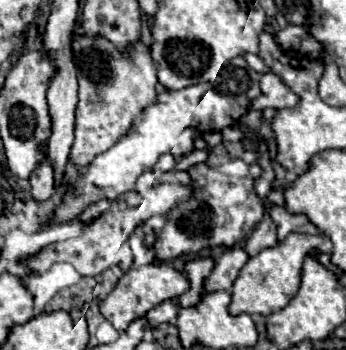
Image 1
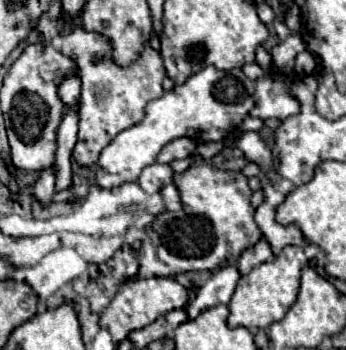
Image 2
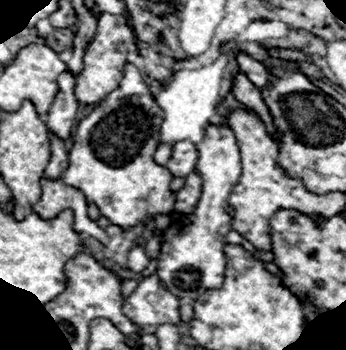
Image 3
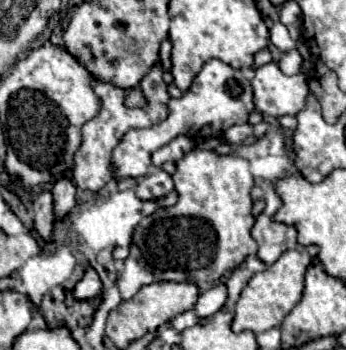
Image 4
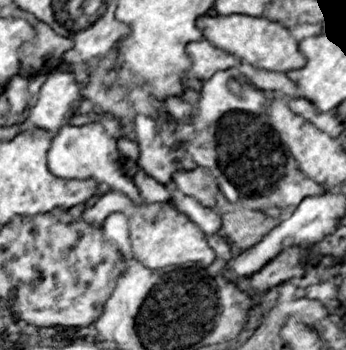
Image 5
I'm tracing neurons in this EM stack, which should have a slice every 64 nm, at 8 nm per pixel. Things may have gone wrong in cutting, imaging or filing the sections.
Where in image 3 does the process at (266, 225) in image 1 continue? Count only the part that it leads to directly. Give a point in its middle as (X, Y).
(55, 166)

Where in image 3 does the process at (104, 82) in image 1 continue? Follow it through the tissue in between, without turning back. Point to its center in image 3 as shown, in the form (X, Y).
(261, 188)

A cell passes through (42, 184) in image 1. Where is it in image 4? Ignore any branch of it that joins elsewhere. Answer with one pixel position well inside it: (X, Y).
(44, 205)

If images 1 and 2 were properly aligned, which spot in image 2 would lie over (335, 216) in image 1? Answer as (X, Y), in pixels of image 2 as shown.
(330, 226)

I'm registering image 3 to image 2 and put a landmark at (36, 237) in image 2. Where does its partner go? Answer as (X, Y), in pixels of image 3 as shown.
(233, 37)

